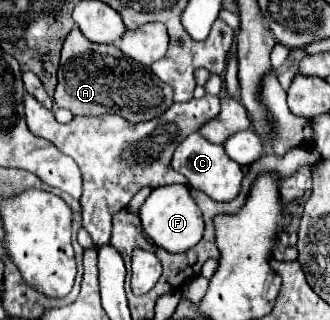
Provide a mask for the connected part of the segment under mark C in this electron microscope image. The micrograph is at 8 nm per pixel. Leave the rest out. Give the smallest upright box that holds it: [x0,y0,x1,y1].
[172,133,242,201]

